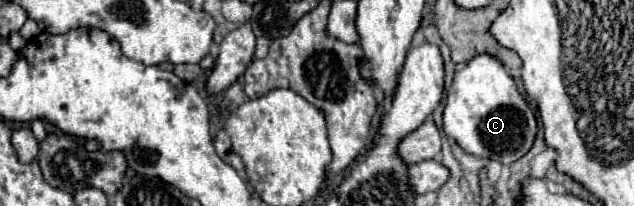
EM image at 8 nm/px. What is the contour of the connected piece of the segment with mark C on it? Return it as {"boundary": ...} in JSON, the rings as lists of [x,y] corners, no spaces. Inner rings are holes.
{"boundary":[[[479,54],[455,72],[447,92],[443,130],[467,154],[513,164],[531,150],[537,136],[537,118],[505,66],[491,54]]]}

